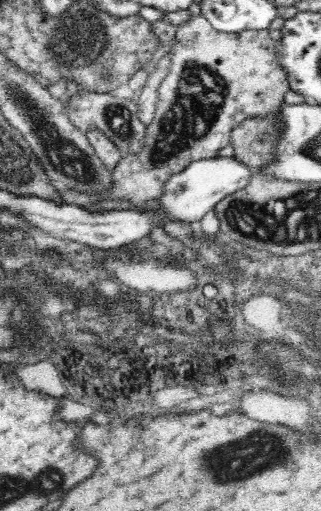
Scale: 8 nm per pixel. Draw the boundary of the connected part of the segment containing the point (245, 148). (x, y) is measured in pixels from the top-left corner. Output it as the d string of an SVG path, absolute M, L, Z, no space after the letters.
M275 111L266 118L248 118L232 130L234 158L251 167L267 163L274 155L277 128Z

